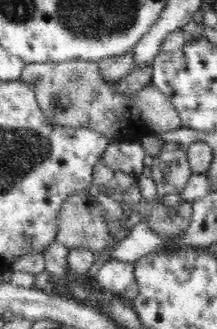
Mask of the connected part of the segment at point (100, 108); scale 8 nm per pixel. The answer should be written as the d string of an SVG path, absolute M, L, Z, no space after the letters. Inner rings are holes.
M71 59L56 63L27 63L21 79L32 86L36 101L51 124L88 126L105 135L109 141L130 140L143 136L143 132L157 134L183 127L176 108L153 82L127 97L117 91L116 82L103 79L97 61ZM131 124L139 128L139 135L131 130Z

